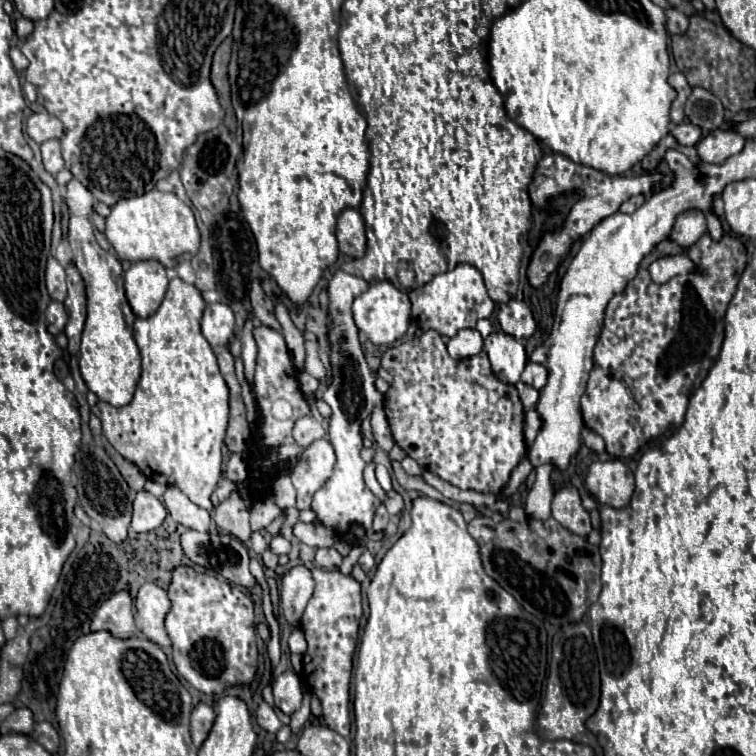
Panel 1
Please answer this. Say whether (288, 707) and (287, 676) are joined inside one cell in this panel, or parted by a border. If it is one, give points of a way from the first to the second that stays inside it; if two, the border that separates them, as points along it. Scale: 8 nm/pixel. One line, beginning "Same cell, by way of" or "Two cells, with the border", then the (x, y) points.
Same cell, by way of (292, 692)

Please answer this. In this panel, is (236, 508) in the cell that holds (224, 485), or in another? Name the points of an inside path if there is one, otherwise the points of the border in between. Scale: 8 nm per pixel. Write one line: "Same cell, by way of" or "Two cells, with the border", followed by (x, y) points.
Two cells, with the border (215, 508), (218, 505), (220, 505), (222, 501), (225, 501), (230, 496), (230, 493), (232, 491), (240, 490)

